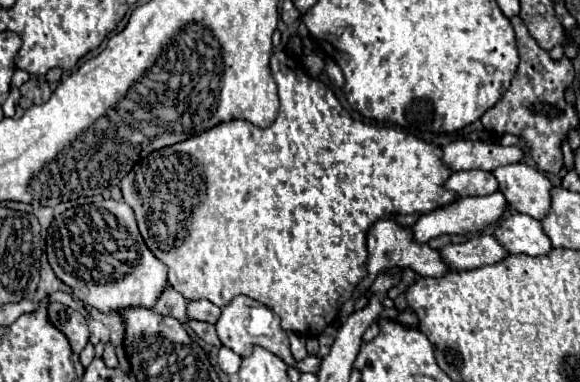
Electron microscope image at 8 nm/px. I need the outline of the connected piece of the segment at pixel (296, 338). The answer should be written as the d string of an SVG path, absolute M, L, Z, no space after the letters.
M291 332L291 334L289 334L289 340L291 340L293 358L295 358L295 360L303 360L303 358L307 356L307 350L305 350L305 336Z

